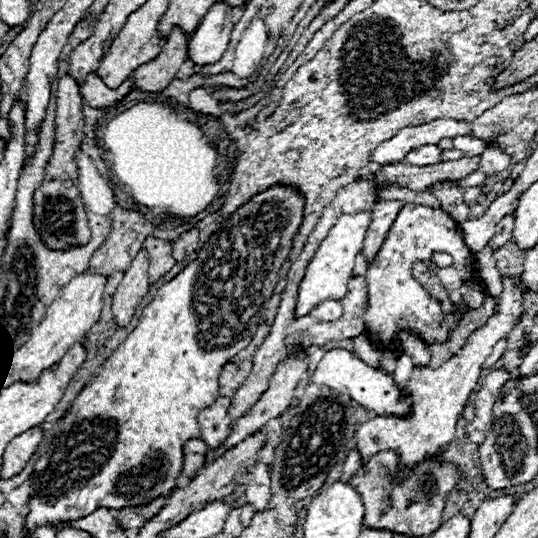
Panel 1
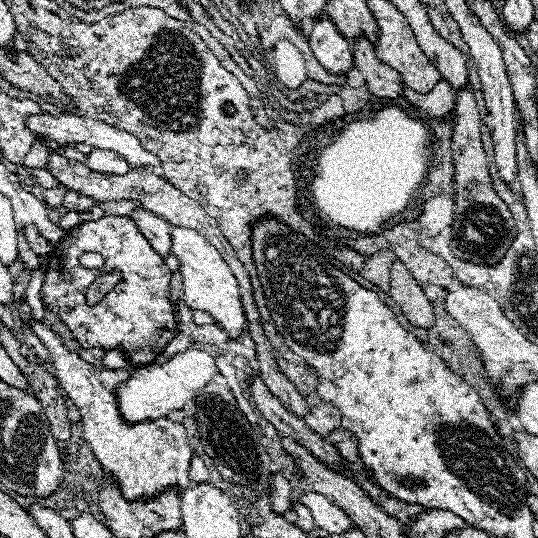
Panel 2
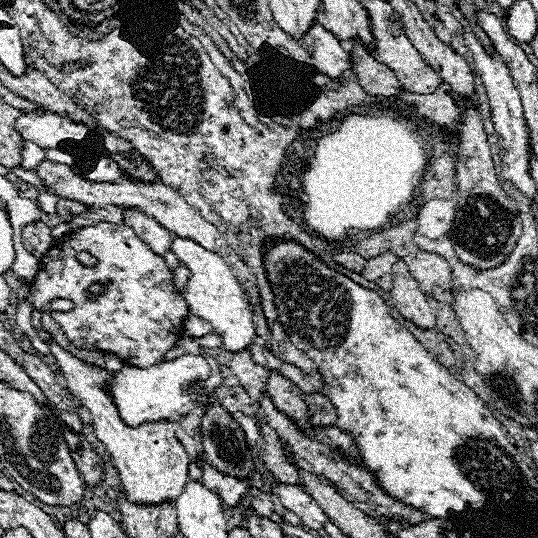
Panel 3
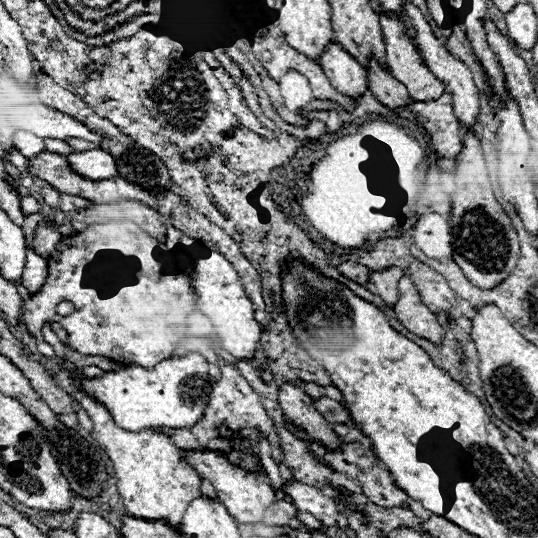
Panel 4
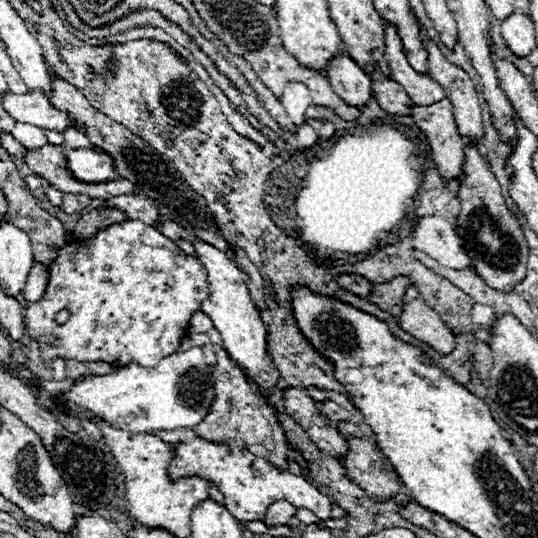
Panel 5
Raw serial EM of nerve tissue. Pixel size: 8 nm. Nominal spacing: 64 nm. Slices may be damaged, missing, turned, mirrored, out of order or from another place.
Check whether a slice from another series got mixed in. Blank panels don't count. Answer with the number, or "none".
none

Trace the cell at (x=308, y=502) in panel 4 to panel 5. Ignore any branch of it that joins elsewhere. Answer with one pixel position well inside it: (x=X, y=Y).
(x=250, y=485)

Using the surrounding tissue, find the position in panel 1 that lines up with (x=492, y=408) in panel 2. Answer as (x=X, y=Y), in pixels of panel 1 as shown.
(x=57, y=412)

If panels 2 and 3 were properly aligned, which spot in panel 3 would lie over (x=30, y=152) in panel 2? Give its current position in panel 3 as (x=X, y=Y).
(x=27, y=159)

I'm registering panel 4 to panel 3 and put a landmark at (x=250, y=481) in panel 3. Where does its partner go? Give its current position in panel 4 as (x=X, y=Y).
(x=266, y=487)

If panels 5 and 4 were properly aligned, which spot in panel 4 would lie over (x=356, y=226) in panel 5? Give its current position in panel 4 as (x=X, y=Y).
(x=362, y=222)

